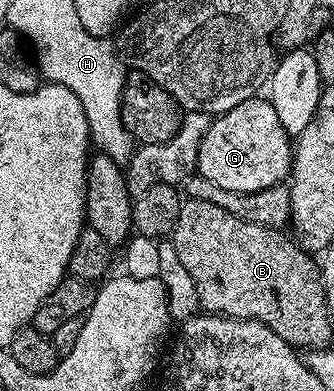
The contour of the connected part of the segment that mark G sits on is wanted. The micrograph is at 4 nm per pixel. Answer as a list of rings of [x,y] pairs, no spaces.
[[[252,97],[216,115],[200,143],[197,174],[237,193],[278,187],[291,174],[293,139],[277,121],[270,98]]]

